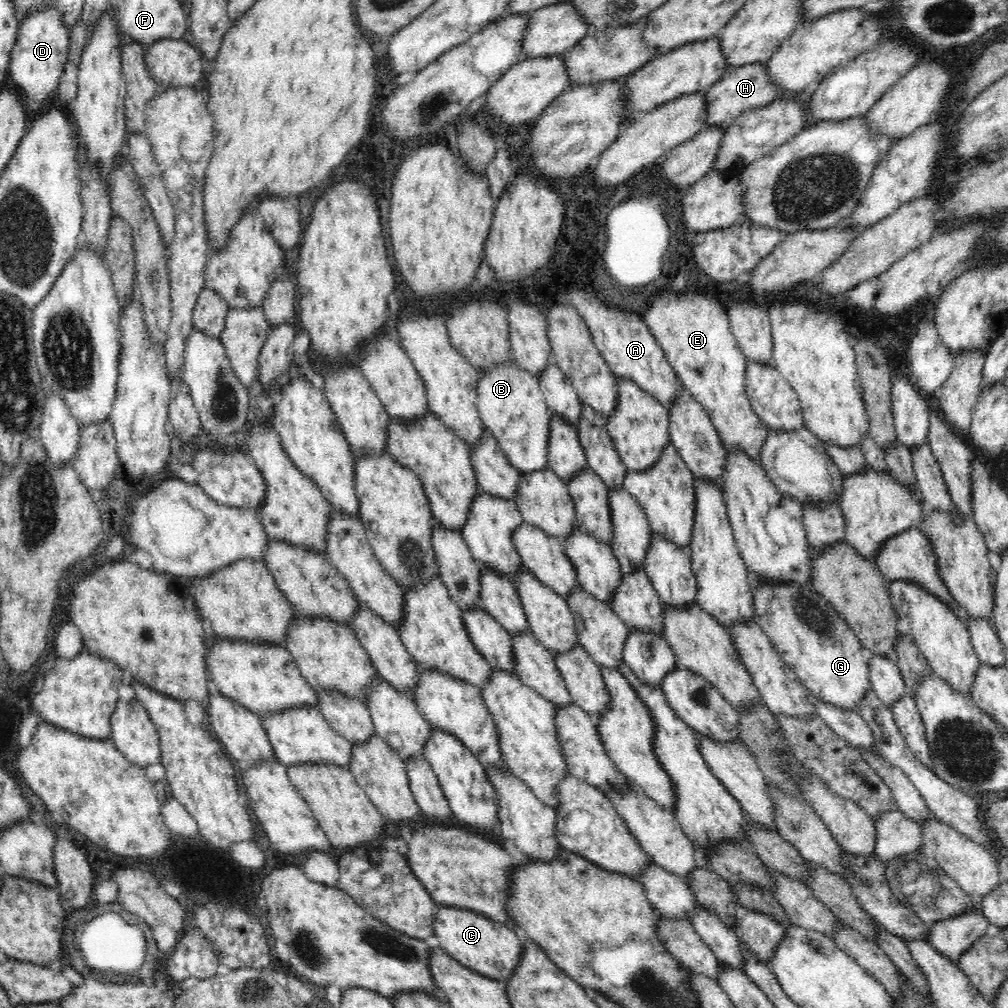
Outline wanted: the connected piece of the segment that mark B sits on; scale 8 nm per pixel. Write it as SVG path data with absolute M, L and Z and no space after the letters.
M516 365L493 367L484 373L476 386L478 411L485 428L494 436L510 464L522 472L548 468L550 414L538 380Z

